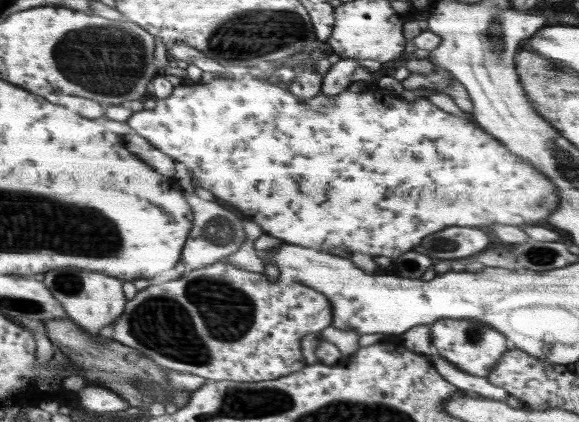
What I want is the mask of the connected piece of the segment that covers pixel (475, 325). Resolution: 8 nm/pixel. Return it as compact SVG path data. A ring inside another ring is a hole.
M439 319L431 325L430 335L433 352L476 377L486 378L499 357L510 348L502 332L473 319Z

